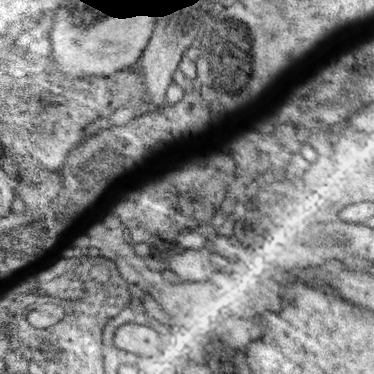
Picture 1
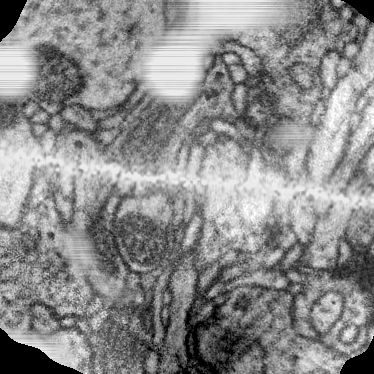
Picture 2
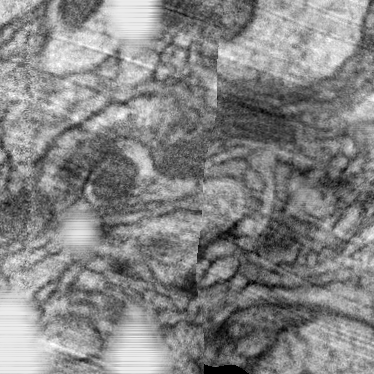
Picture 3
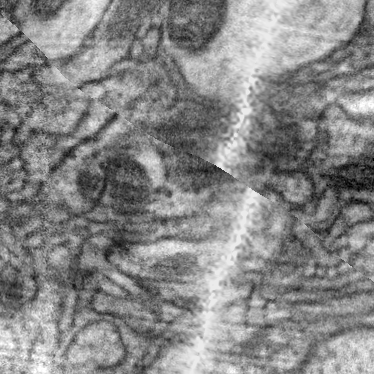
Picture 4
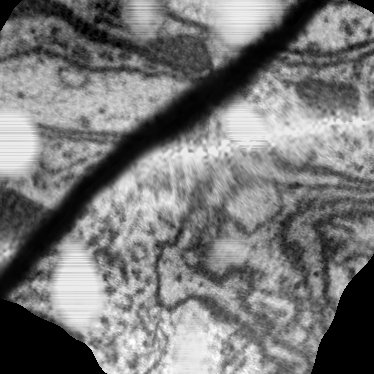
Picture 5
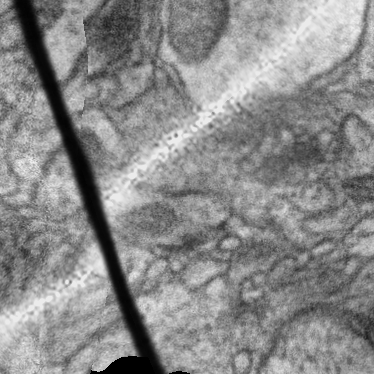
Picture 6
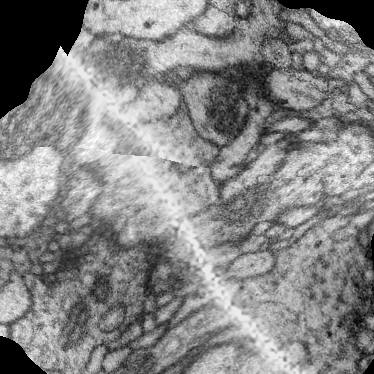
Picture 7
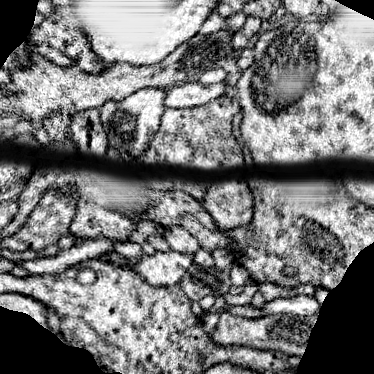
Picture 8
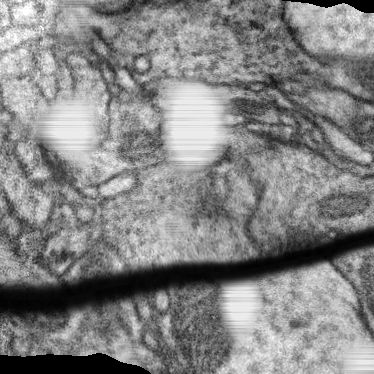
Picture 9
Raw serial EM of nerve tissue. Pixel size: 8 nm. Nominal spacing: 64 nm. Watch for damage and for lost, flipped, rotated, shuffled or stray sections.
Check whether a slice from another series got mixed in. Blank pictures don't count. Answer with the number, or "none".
5

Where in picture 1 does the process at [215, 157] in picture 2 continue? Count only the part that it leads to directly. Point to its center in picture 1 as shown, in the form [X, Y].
[154, 209]

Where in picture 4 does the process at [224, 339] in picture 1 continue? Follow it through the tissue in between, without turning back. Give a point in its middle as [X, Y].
[291, 358]

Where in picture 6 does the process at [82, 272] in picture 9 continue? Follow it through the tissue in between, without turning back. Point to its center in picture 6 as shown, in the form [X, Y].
[91, 145]

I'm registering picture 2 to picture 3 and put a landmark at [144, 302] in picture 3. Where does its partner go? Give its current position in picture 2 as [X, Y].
[254, 276]

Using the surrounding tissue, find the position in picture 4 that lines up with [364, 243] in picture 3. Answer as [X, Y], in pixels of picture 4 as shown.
[349, 225]

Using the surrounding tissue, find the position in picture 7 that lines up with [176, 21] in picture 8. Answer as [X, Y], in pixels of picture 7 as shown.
[129, 14]

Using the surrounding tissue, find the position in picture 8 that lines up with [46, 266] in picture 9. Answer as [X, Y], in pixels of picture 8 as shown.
[80, 115]

